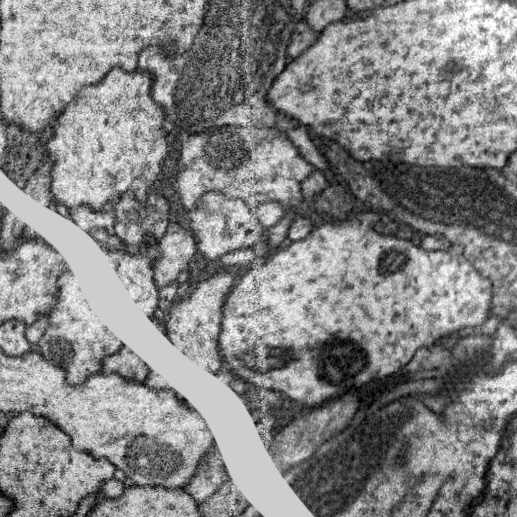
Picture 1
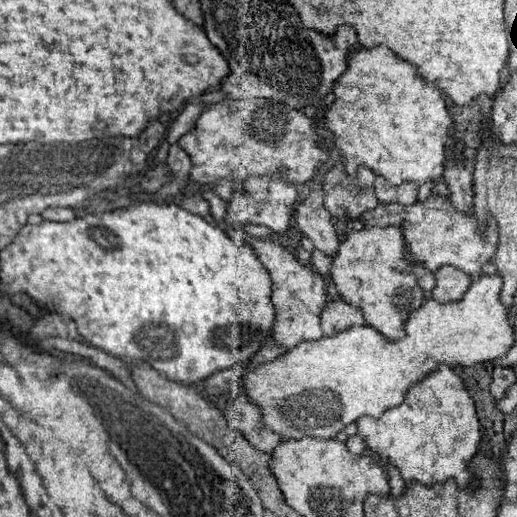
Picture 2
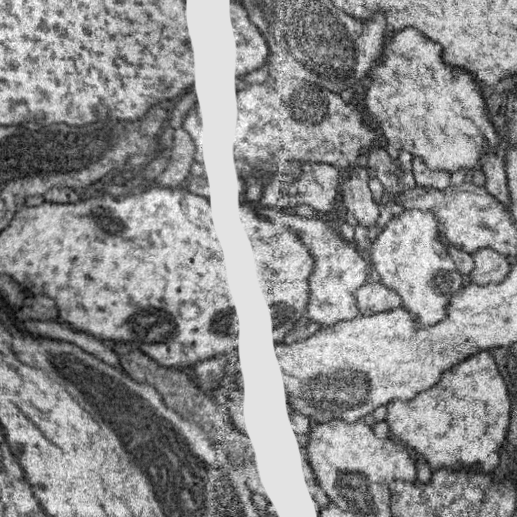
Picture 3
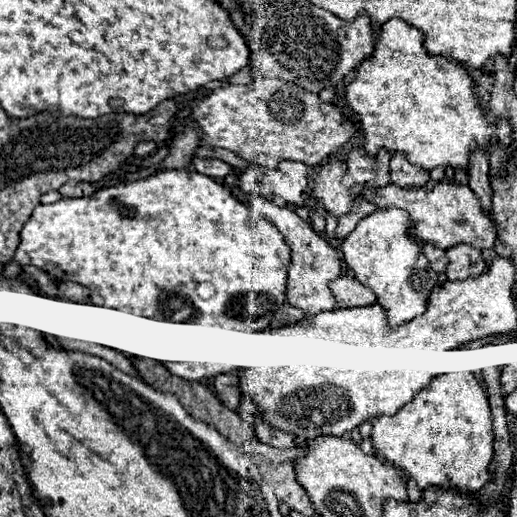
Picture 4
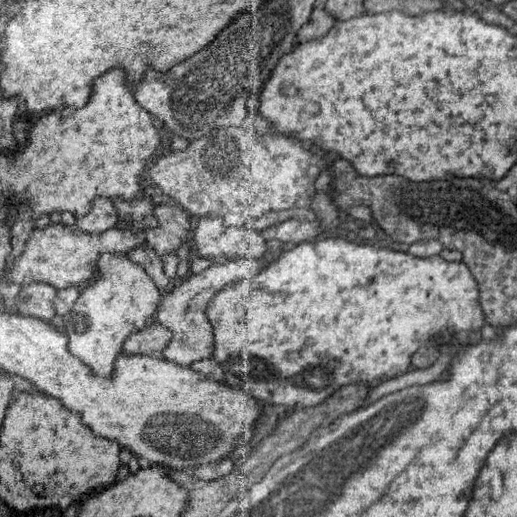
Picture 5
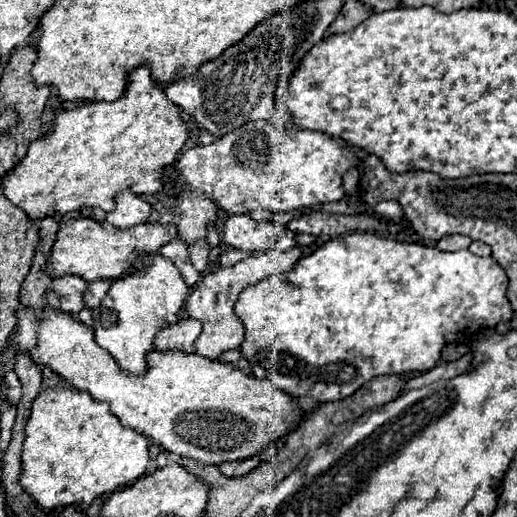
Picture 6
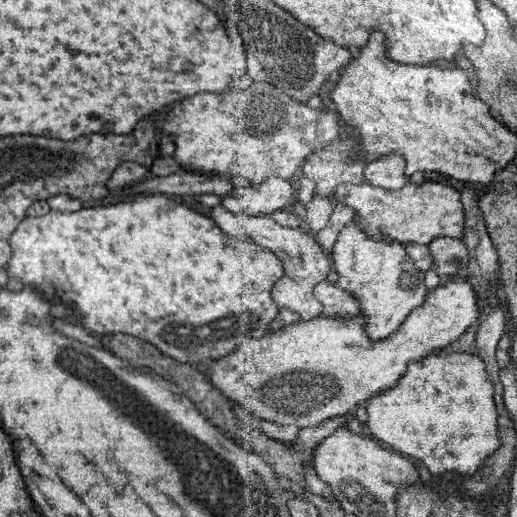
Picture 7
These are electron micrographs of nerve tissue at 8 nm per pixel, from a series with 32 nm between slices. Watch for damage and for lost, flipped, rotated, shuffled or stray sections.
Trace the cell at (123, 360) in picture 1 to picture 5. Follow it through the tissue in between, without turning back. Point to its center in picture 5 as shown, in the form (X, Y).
(151, 343)

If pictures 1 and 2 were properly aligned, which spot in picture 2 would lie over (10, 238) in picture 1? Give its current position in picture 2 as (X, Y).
(462, 192)

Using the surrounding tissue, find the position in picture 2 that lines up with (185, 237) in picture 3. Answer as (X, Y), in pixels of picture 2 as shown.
(177, 254)

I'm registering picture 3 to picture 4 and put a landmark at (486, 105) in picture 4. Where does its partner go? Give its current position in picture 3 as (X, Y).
(502, 119)

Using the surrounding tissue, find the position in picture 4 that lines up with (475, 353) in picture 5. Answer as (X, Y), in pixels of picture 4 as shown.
(22, 286)

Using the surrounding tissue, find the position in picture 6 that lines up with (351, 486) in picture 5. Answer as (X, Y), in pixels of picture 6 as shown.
(378, 480)

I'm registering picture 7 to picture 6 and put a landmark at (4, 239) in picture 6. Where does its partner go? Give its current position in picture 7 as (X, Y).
(513, 200)

